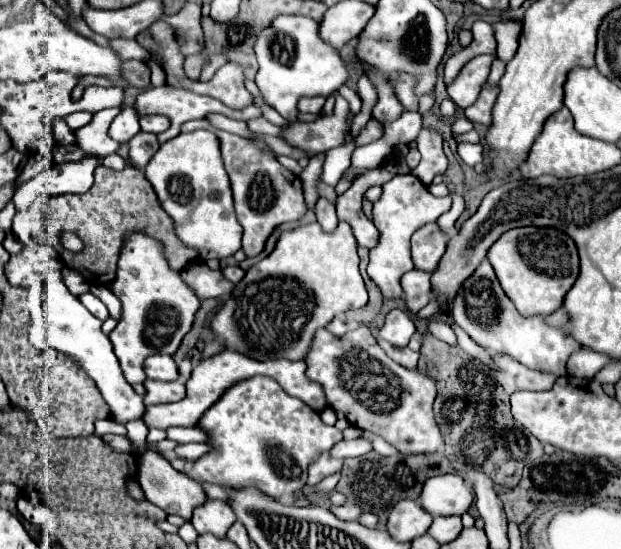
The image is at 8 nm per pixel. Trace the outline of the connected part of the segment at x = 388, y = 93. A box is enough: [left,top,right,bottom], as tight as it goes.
[368,75,404,123]

